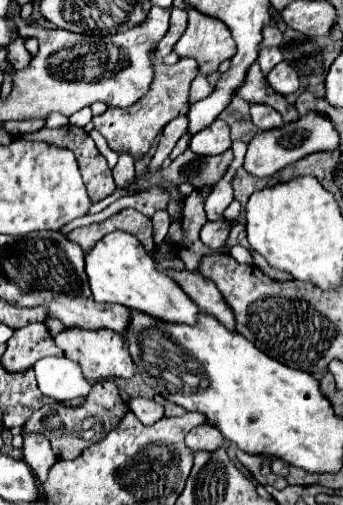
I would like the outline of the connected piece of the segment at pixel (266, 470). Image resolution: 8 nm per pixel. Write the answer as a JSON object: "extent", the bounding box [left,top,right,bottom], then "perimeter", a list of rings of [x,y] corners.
{"extent":[236,452,288,488],"perimeter":[[[236,452],[236,458],[252,472],[252,476],[262,484],[262,486],[266,486],[266,484],[270,484],[270,486],[274,486],[274,488],[286,488],[288,486],[288,482],[282,478],[282,476],[278,476],[278,474],[274,474],[272,470],[270,470],[270,460],[268,460],[268,456],[252,456],[252,454],[246,454],[246,452]]]}

